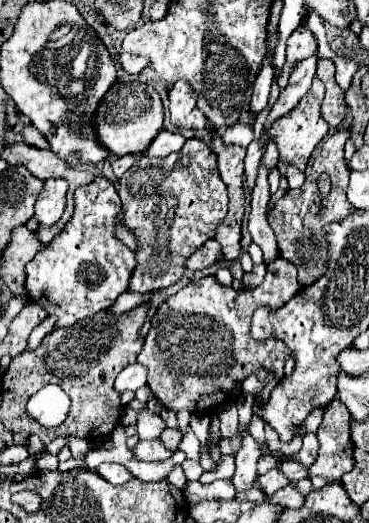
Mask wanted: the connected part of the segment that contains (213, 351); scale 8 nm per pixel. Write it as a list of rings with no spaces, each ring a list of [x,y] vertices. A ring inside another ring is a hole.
[[[276,258],[272,264],[268,264],[266,278],[258,288],[234,290],[230,286],[222,286],[214,276],[204,276],[182,288],[178,294],[170,296],[152,318],[152,328],[138,354],[138,362],[148,368],[148,386],[154,392],[154,398],[174,412],[188,410],[196,414],[210,414],[222,408],[232,398],[236,384],[242,384],[244,378],[258,374],[258,370],[264,368],[266,372],[274,372],[276,378],[282,378],[286,358],[294,358],[292,352],[280,340],[254,340],[250,336],[250,320],[256,308],[280,308],[298,290],[300,284],[296,280],[296,266],[284,258]]]

